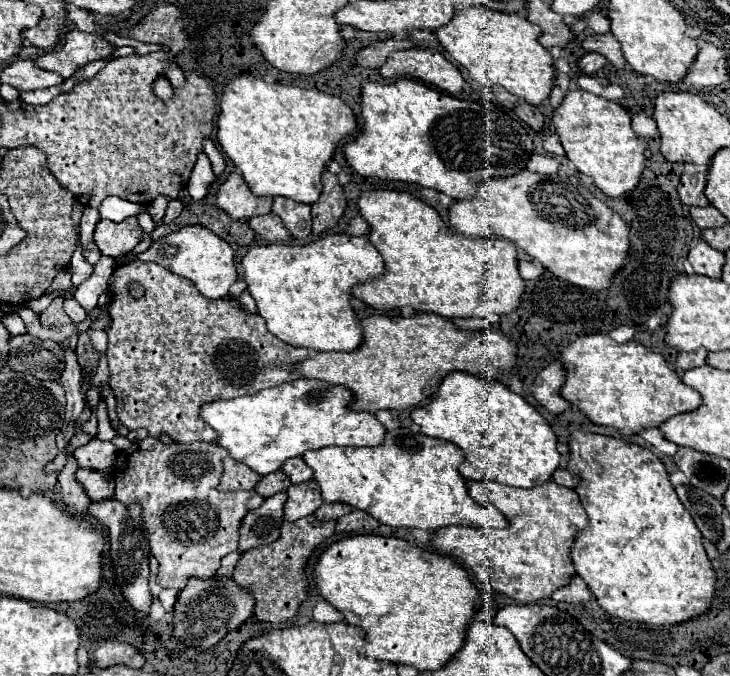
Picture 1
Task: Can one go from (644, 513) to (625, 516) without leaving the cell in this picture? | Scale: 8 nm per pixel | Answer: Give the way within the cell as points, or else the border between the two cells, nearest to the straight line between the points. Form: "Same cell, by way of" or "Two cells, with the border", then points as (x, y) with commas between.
Same cell, by way of (636, 507)

